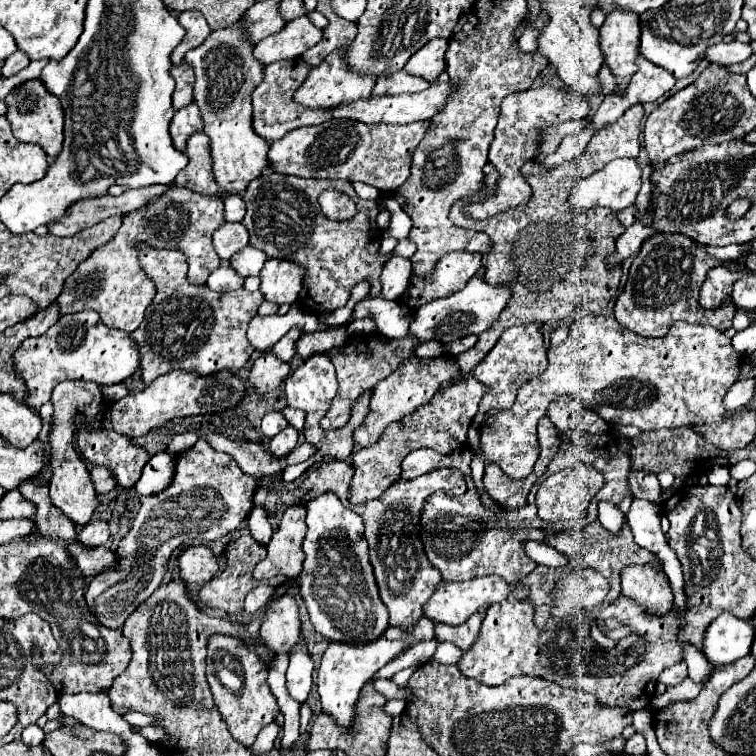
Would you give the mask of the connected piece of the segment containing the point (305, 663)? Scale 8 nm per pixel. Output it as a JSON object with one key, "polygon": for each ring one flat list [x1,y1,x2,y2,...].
{"polygon":[[306,648,290,652,286,686,288,686,288,692,292,694,294,700,304,702,308,698,308,692,312,686,312,670,314,670,314,662,312,662,312,656,308,654]]}

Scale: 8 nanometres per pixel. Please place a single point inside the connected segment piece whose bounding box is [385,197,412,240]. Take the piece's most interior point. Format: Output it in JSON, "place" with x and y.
{"place":[400,225]}

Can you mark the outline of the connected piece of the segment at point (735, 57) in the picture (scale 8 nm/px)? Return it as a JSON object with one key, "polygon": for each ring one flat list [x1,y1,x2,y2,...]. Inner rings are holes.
{"polygon":[[736,40,736,42,730,42,730,44,720,42,720,44,712,46,712,48,708,50,708,54,706,54,706,60,728,66,728,64,744,62,744,60,748,60,750,56,752,56,750,44,742,44,742,42]]}

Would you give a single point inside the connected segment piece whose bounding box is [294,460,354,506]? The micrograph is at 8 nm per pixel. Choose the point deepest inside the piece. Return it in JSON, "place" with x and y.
{"place":[334,476]}

